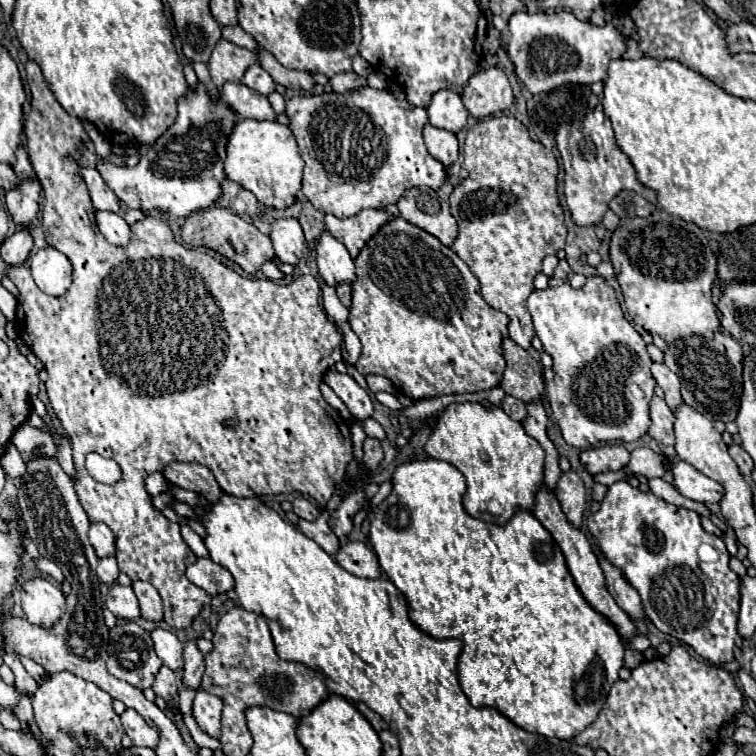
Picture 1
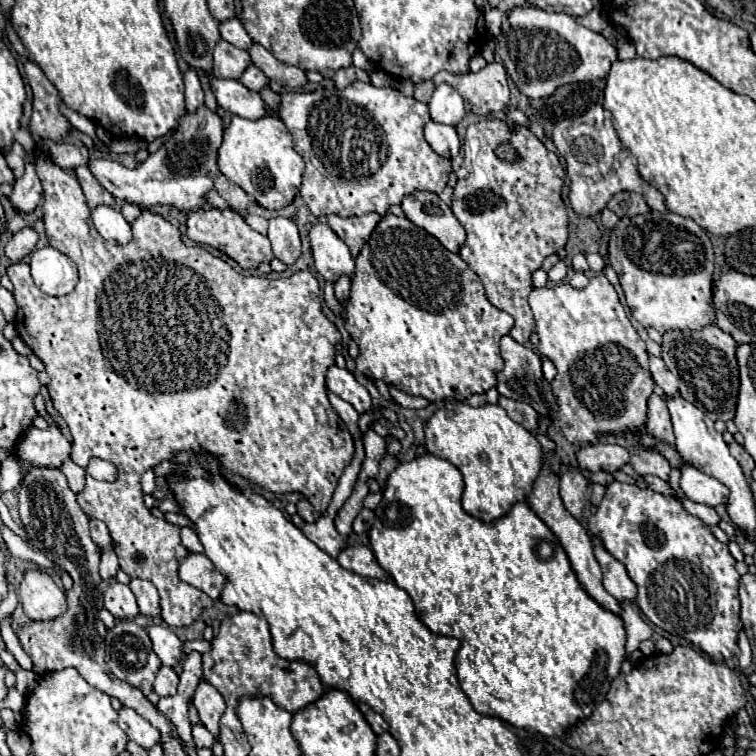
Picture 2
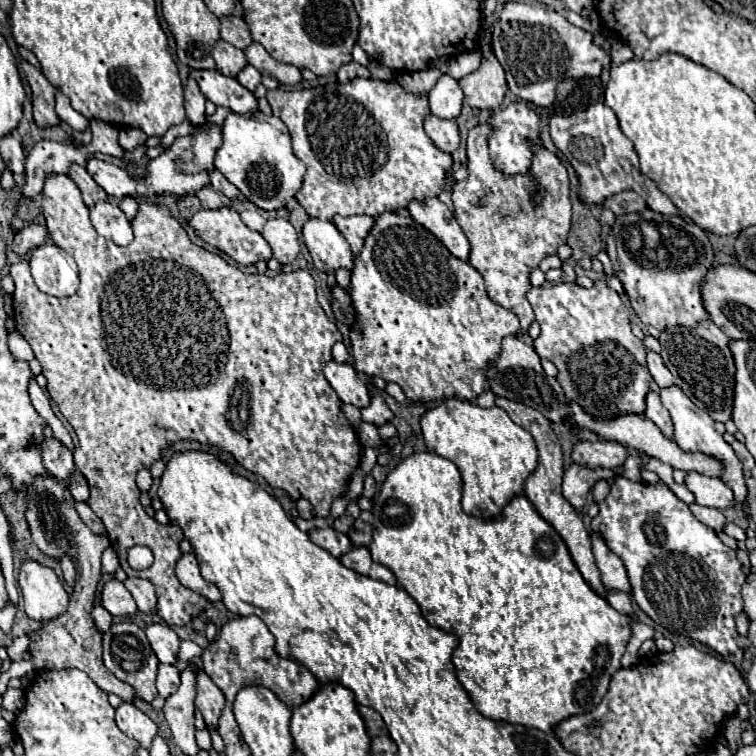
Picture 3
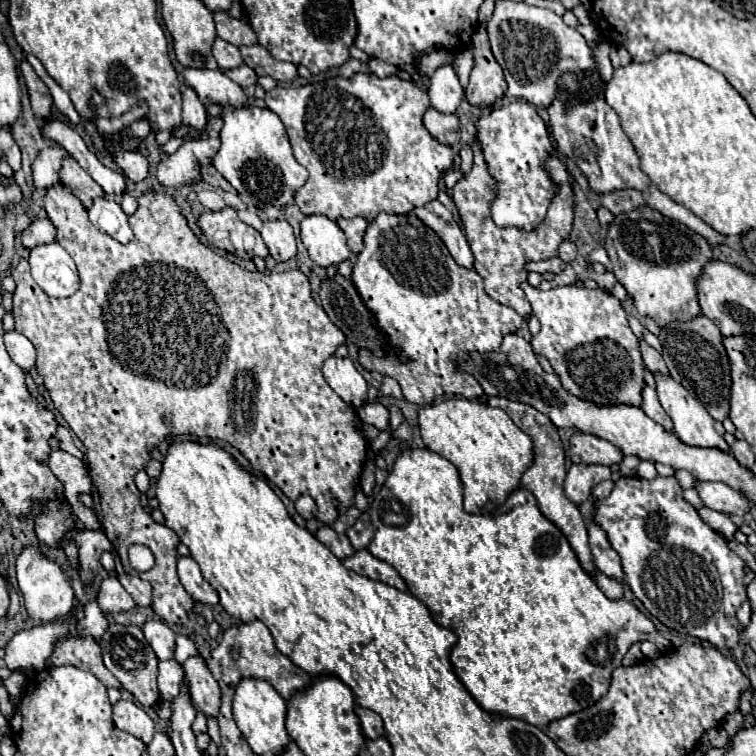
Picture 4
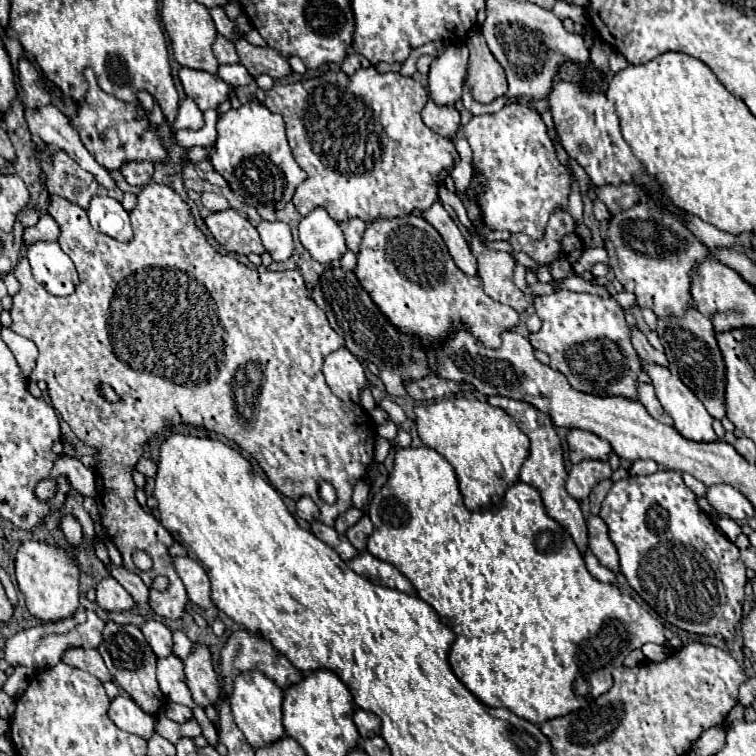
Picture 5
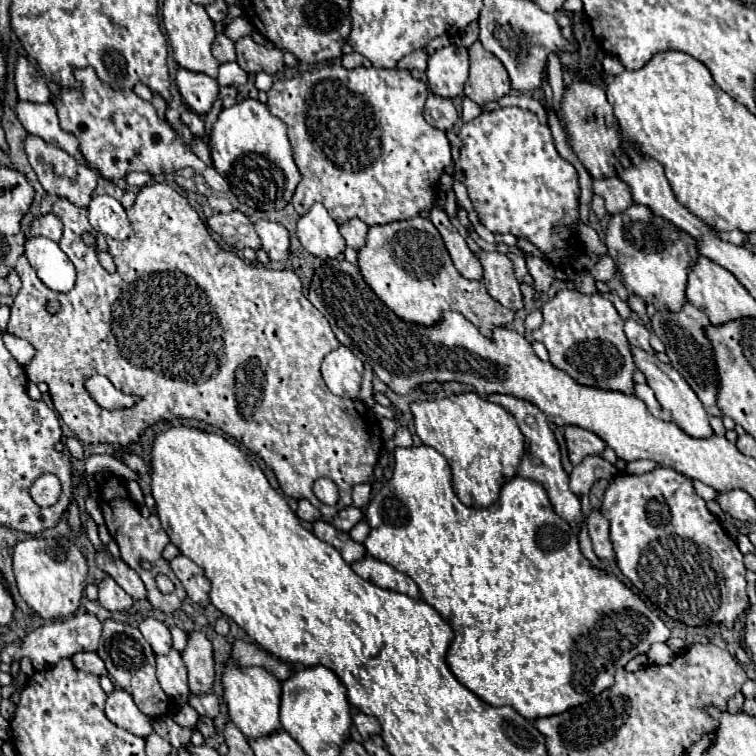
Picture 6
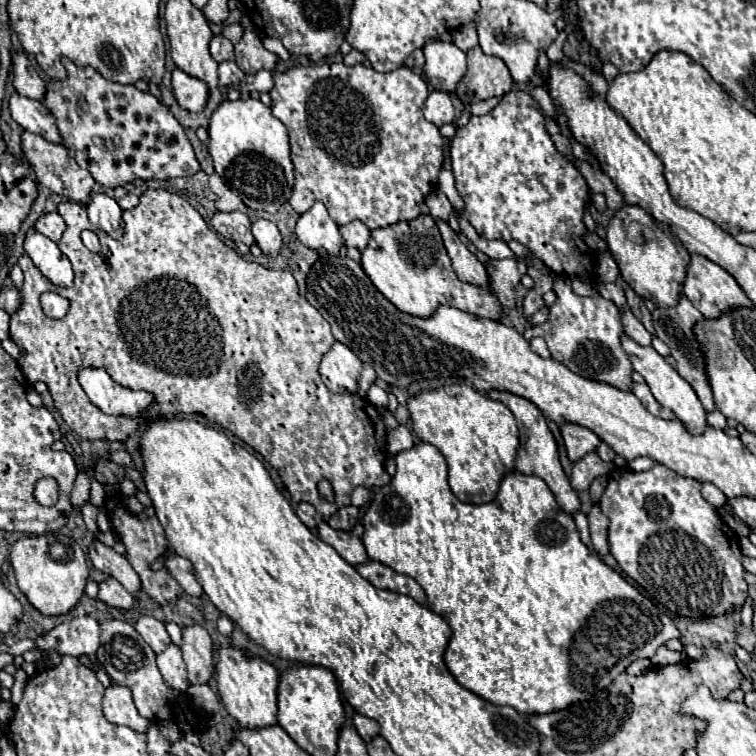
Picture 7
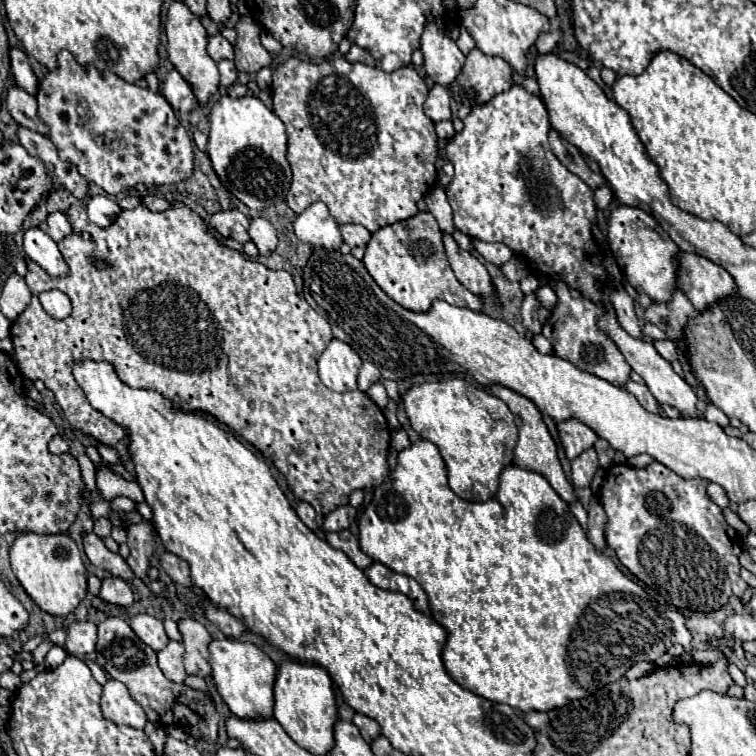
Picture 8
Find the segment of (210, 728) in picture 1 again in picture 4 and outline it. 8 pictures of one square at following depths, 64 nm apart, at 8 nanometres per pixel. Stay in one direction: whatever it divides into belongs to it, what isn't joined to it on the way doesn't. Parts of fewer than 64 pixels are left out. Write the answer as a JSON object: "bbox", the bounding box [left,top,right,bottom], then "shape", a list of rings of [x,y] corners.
{"bbox":[182,656,220,716],"shape":[[[192,656],[182,664],[182,668],[186,672],[192,704],[206,716],[216,716],[220,708],[220,688],[206,660],[202,656]]]}

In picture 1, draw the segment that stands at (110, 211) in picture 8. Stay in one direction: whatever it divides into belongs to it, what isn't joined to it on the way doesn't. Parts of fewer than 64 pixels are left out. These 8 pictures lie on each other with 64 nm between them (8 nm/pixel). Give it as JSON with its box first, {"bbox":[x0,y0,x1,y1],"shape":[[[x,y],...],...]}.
{"bbox":[96,212,130,246],"shape":[[[96,212],[96,224],[98,230],[102,232],[102,236],[116,246],[126,246],[130,242],[130,226],[126,224],[126,220],[116,214],[116,212]]]}

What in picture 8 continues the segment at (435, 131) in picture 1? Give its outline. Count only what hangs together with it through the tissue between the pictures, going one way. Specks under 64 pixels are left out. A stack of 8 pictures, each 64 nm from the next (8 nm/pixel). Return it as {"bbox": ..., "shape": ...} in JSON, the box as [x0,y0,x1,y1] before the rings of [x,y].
{"bbox":[424,84,450,122],"shape":[[[434,84],[432,90],[428,92],[428,98],[424,102],[424,112],[432,122],[440,120],[450,120],[450,94],[444,86]]]}

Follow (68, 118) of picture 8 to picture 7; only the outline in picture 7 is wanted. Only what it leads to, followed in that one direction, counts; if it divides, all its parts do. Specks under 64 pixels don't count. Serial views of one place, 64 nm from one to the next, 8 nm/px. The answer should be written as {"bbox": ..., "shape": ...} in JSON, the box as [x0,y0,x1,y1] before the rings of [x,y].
{"bbox":[42,58,200,188],"shape":[[[62,58],[62,64],[66,78],[46,84],[42,104],[56,120],[62,146],[80,168],[90,170],[98,184],[118,188],[134,180],[188,178],[200,170],[182,124],[164,102],[136,86],[106,80],[90,66],[80,68],[68,58]]]}

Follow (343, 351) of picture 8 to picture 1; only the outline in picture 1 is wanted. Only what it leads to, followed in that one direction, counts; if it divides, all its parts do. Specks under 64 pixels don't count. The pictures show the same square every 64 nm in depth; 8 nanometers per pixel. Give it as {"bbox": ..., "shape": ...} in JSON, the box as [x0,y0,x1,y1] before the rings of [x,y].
{"bbox":[324,370,372,420],"shape":[[[330,370],[324,376],[324,382],[338,394],[338,398],[348,406],[348,410],[358,420],[366,420],[372,416],[372,400],[368,392],[350,374],[340,374],[336,370]]]}

